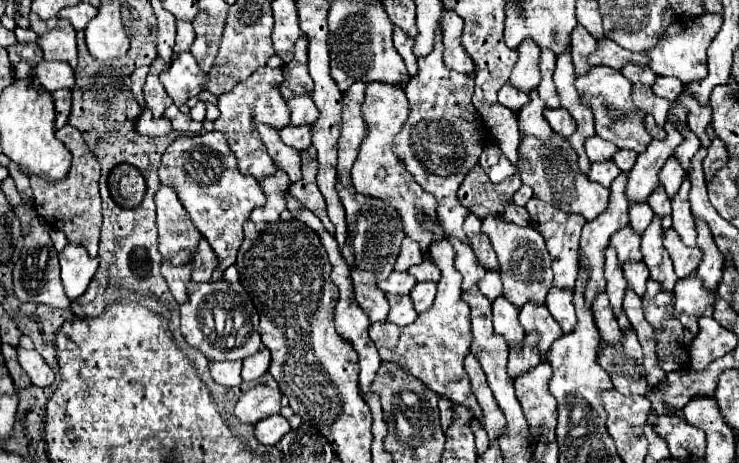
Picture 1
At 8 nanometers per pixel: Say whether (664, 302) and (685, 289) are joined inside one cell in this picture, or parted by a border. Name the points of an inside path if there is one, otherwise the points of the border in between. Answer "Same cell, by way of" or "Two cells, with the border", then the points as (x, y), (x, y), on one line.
Two cells, with the border (673, 291), (675, 298), (674, 314), (680, 319), (684, 328), (688, 328), (695, 335)

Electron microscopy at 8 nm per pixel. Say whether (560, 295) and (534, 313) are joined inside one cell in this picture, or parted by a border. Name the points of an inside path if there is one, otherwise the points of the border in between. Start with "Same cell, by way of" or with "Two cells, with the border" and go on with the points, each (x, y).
Two cells, with the border (545, 303), (550, 314), (562, 327), (564, 334)

